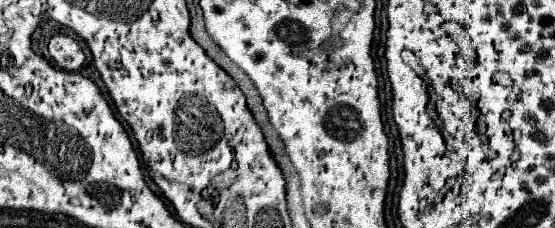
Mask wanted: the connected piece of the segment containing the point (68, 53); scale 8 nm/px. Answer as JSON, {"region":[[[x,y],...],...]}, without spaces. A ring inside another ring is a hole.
{"region":[[[69,35],[51,37],[49,55],[53,57],[55,65],[65,71],[77,71],[85,61],[85,55],[83,55],[79,43],[75,39],[71,39]]]}

